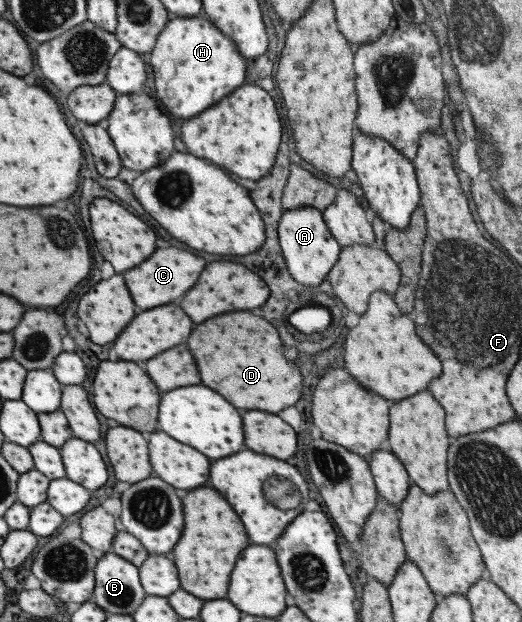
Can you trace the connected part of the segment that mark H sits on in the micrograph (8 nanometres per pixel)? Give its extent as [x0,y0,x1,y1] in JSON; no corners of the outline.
[149,16,245,120]

